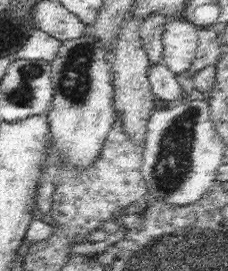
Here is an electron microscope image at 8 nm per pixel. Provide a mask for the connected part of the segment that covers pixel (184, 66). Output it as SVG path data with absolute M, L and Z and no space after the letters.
M186 19L167 22L164 27L162 62L175 75L187 72L195 60L200 28Z

